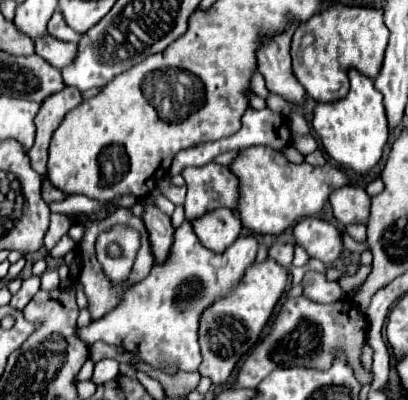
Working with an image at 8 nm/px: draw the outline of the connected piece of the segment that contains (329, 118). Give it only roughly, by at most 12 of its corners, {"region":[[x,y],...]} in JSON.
{"region":[[372,79],[316,105],[312,125],[334,161],[366,175],[382,159],[388,119]]}

